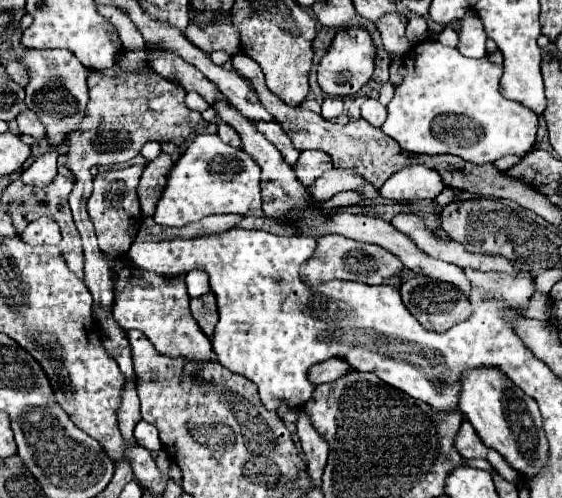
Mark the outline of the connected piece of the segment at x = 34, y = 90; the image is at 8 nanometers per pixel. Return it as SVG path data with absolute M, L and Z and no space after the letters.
M27 50L27 54L19 58L19 62L23 62L31 70L31 80L25 88L25 104L45 126L47 142L53 148L65 144L67 136L75 132L85 118L85 108L89 102L89 70L69 50Z

